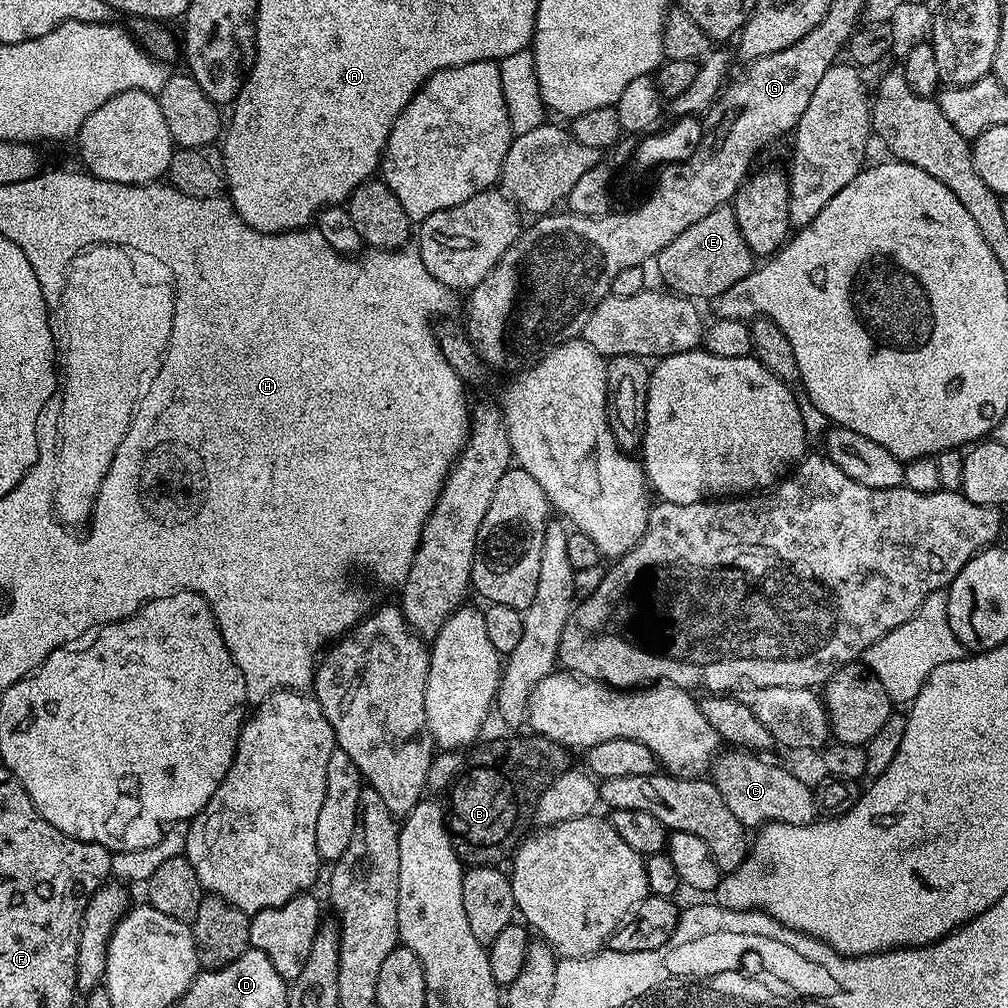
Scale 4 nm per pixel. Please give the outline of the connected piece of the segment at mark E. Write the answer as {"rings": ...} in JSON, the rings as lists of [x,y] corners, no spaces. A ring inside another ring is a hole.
{"rings":[[[725,206],[710,210],[706,218],[682,230],[682,234],[678,234],[670,246],[663,248],[654,257],[655,264],[656,272],[665,284],[663,287],[669,293],[695,298],[697,301],[711,301],[730,290],[734,282],[742,282],[742,278],[752,273],[754,257],[746,246],[746,240],[742,238],[742,232],[738,230],[735,207]]]}

